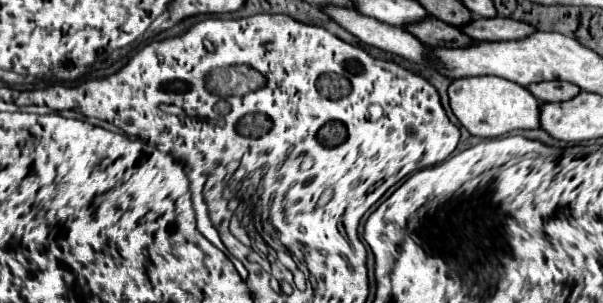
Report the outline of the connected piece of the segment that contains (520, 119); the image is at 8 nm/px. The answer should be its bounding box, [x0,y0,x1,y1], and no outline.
[448,76,540,138]

